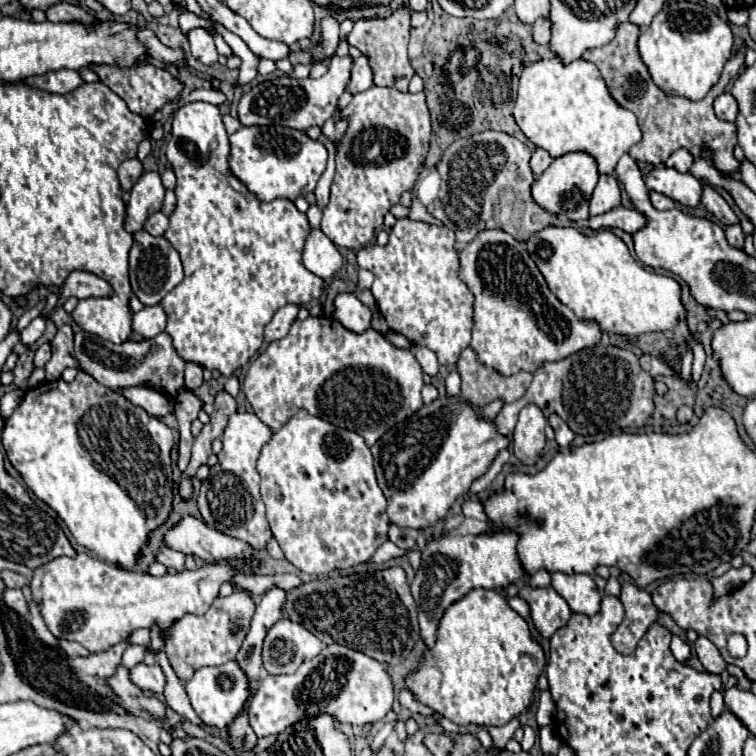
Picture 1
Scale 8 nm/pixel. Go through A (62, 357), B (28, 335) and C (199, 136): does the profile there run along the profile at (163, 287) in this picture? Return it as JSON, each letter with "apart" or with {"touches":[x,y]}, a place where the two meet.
{"A":"apart","B":"apart","C":{"touches":[181,265]}}

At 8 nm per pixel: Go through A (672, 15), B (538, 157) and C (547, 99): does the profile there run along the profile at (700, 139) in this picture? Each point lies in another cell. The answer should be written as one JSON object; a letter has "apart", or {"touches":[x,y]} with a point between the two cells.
{"A":{"touches":[662,89]},"B":"apart","C":{"touches":[616,101]}}

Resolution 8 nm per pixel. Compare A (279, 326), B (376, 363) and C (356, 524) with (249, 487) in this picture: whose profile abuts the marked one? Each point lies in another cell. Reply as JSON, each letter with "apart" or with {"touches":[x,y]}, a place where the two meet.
{"A":"apart","B":{"touches":[262,421]},"C":{"touches":[259,487]}}

